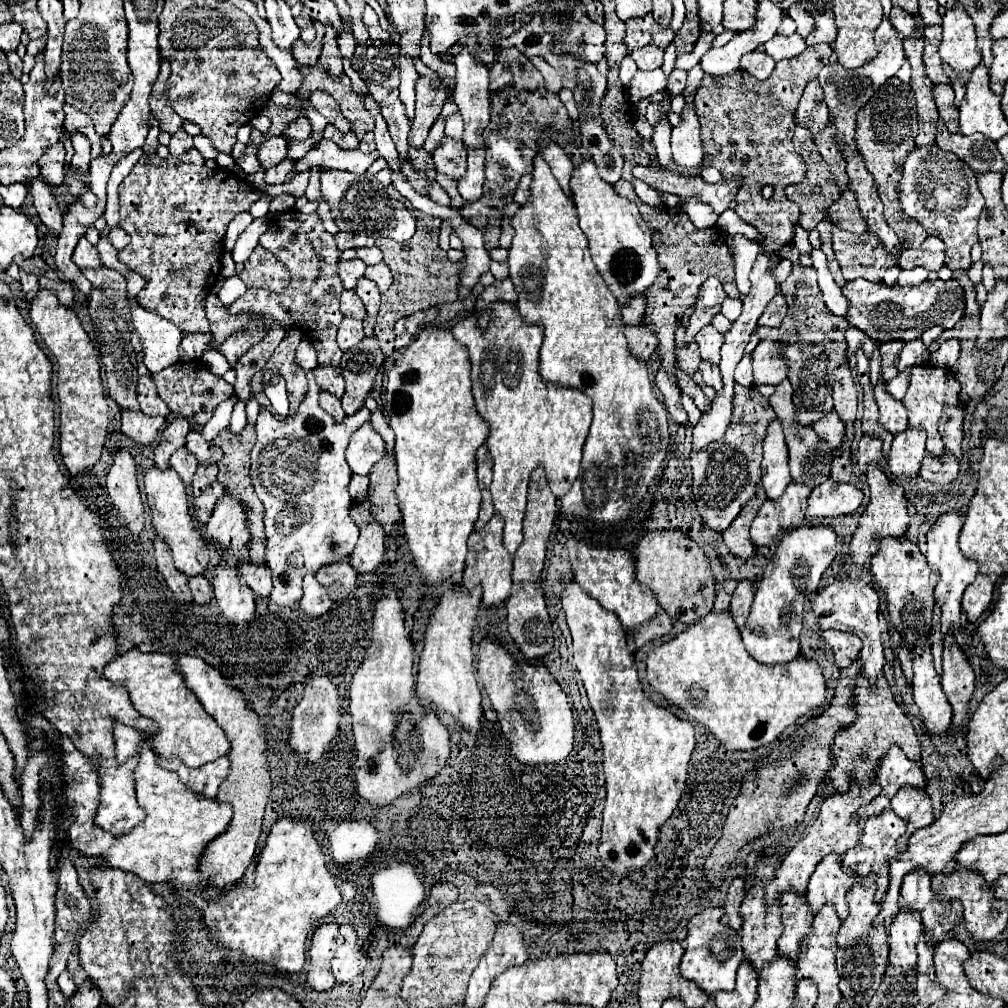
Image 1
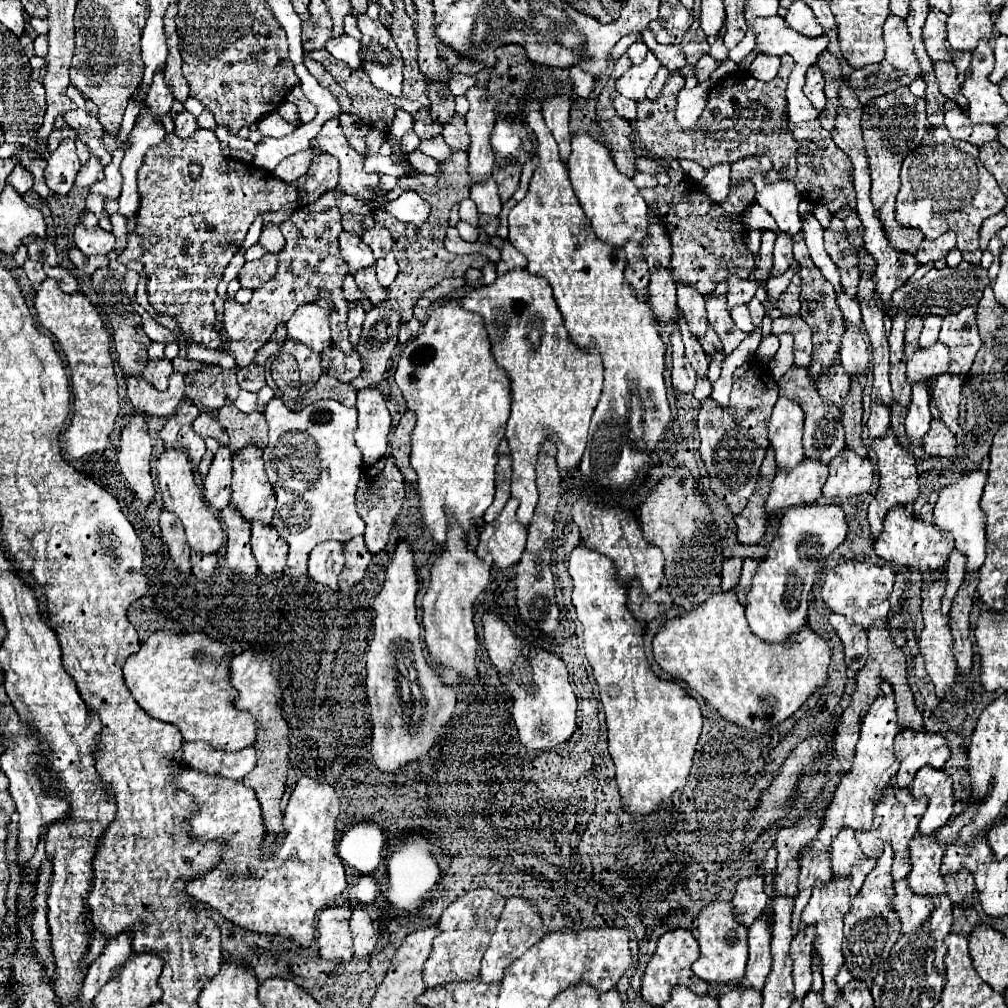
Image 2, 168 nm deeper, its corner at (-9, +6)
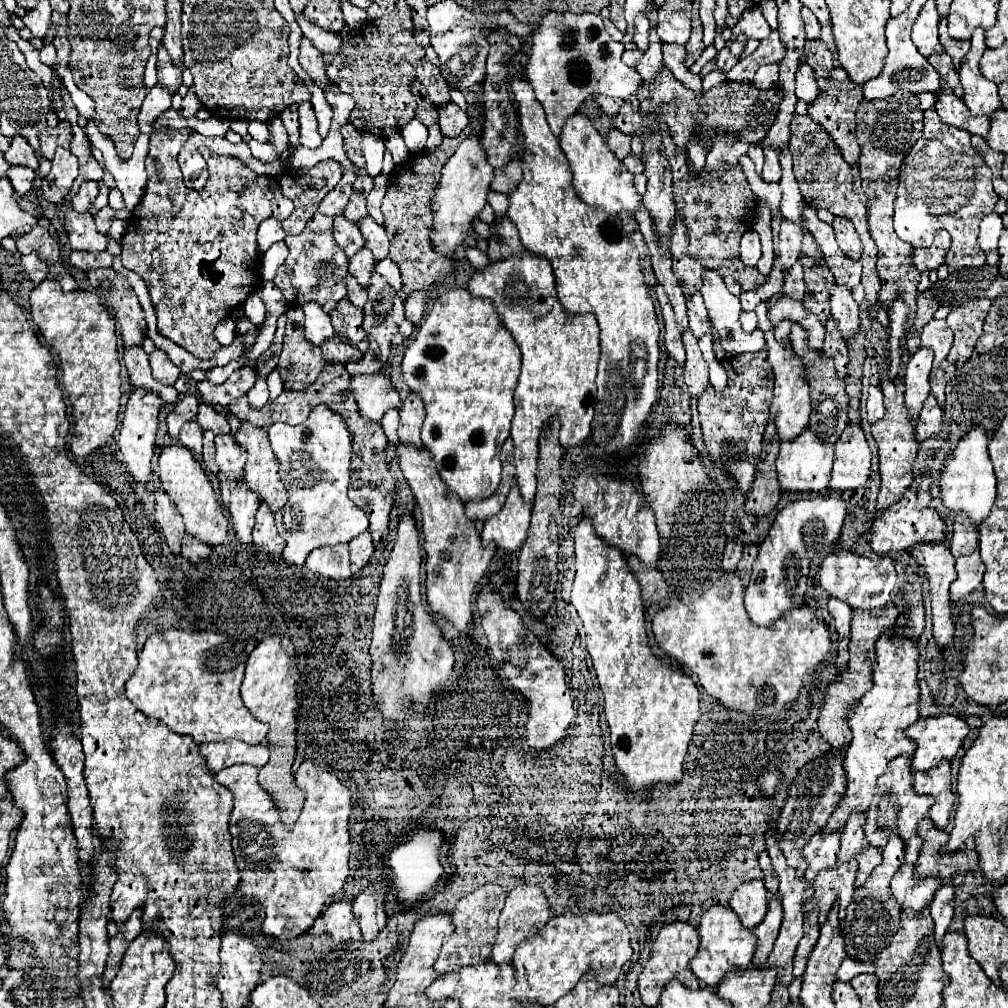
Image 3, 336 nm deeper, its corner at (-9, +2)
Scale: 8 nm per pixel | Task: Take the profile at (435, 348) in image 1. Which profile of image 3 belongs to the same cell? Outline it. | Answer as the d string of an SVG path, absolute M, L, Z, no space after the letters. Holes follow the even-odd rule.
M463 288L443 292L433 308L429 310L425 322L421 324L417 336L407 346L403 356L403 380L409 388L419 394L425 402L425 422L421 426L423 446L433 454L437 470L449 490L453 490L463 502L489 498L501 480L501 460L499 450L509 438L511 418L515 412L513 392L521 368L521 350L513 336L499 320L493 302L487 298L473 298Z

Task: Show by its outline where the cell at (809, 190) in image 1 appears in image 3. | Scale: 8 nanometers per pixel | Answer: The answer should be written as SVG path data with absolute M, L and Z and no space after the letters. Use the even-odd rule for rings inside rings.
M793 116L793 126L791 126L791 140L789 140L789 150L793 154L793 172L799 184L799 190L805 198L805 202L813 208L827 208L833 216L841 216L853 222L857 234L861 236L861 242L865 246L865 252L861 256L863 264L863 278L861 284L865 288L865 300L867 308L877 306L877 294L879 294L879 276L875 272L875 262L877 262L877 248L873 238L869 236L867 230L867 196L861 188L861 178L859 178L859 168L849 166L841 158L839 146L825 134L825 128L811 120L809 116Z

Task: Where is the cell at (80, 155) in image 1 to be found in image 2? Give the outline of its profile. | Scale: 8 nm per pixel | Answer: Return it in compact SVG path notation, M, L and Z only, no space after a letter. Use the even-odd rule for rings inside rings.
M91 154L91 158L87 160L87 164L81 166L81 170L79 170L77 178L75 178L75 184L77 184L79 188L87 188L87 186L91 186L95 180L101 180L101 178L103 178L101 160L99 160L99 158L93 158L93 154Z

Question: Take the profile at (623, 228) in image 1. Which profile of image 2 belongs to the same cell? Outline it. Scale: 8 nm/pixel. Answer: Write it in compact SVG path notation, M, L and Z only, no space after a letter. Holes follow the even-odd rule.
M577 132L571 140L571 148L573 152L567 160L569 178L597 238L613 248L625 248L627 242L637 242L639 248L643 248L649 230L649 206L637 194L637 186L633 184L633 180L623 176L615 168L609 150L601 142L593 140L589 134Z

